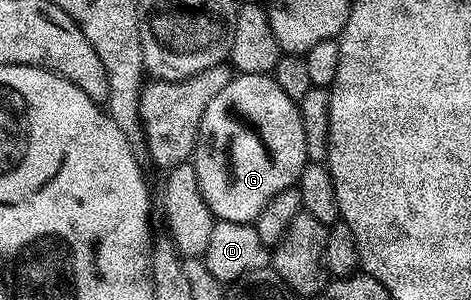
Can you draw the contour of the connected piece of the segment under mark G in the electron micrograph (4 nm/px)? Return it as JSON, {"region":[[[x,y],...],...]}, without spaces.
{"region":[[[237,73],[227,83],[227,87],[223,87],[223,91],[219,91],[219,95],[207,103],[191,163],[195,167],[195,175],[199,175],[199,191],[203,191],[203,199],[216,220],[231,223],[256,222],[263,207],[267,207],[275,195],[296,186],[307,163],[303,119],[298,102],[292,101],[270,74]]]}

